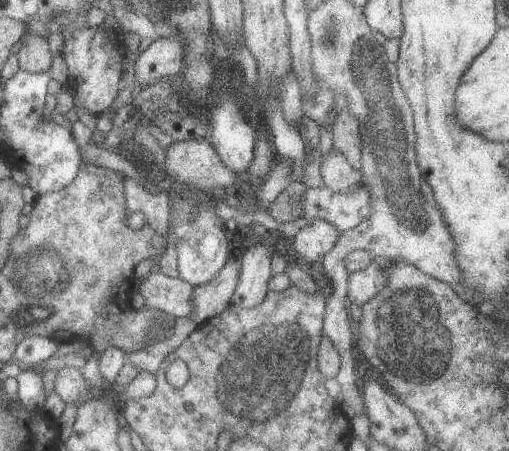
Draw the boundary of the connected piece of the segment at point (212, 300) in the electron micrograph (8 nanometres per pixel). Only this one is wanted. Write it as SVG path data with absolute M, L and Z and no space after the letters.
M233 255L222 271L207 284L193 286L191 321L200 325L204 320L218 315L231 303L231 295L237 286L240 260Z

